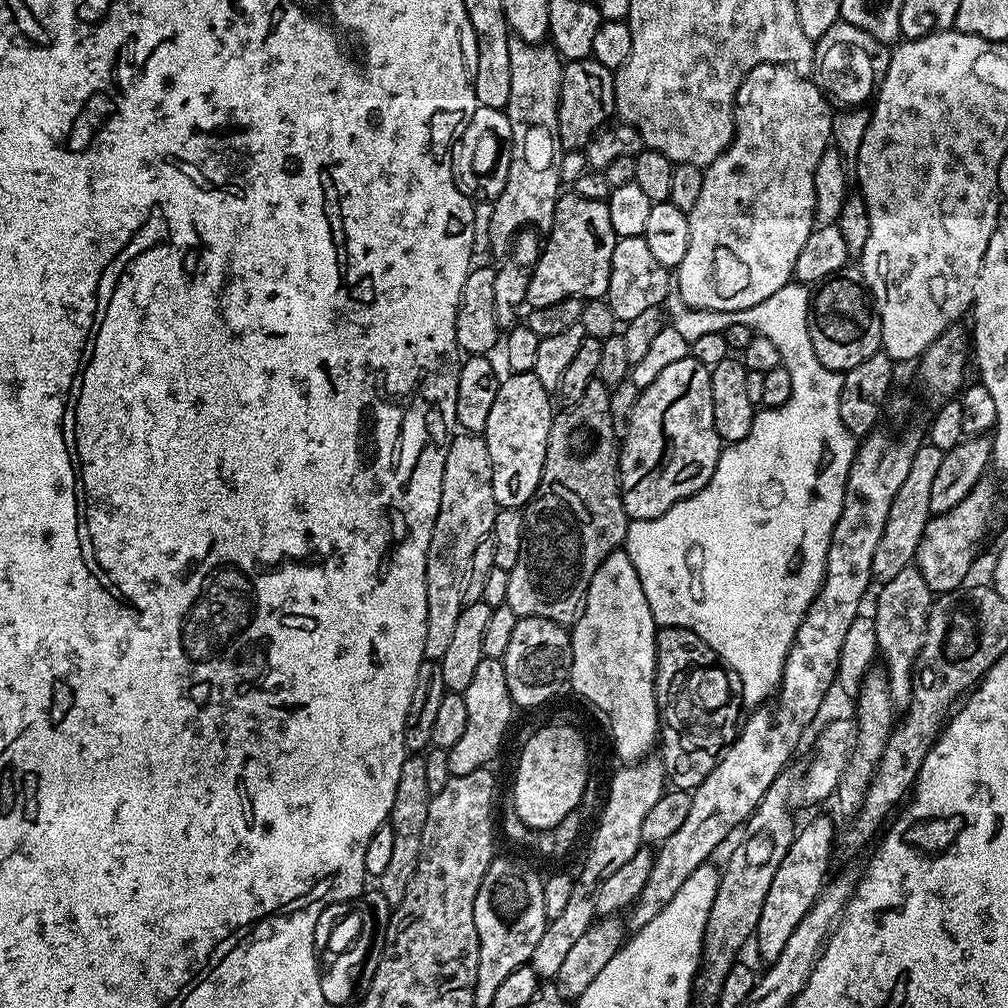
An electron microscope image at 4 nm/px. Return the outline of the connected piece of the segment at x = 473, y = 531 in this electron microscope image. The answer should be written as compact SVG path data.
M459 434L451 437L444 473L442 498L434 522L430 546L426 554L426 642L424 654L429 660L440 661L450 647L458 614L465 606L464 591L472 572L472 559L478 542L489 539L498 505L492 485L490 450L483 435Z

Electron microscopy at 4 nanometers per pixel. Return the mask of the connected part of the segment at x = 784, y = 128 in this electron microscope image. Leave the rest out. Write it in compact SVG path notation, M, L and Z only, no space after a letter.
M787 64L754 66L754 70L746 74L736 95L736 133L732 136L728 149L718 158L714 158L714 162L704 169L702 194L698 194L694 210L687 213L690 222L690 246L686 246L686 258L682 258L680 267L675 269L674 284L675 287L676 284L680 287L681 298L690 307L697 308L700 312L733 312L733 314L747 312L750 306L758 306L758 302L770 298L774 290L782 290L782 286L786 286L793 279L794 262L798 262L798 254L802 254L802 246L806 246L806 238L810 238L814 227L816 215L814 170L818 170L818 158L822 158L822 154L830 146L833 115L833 105L819 83Z

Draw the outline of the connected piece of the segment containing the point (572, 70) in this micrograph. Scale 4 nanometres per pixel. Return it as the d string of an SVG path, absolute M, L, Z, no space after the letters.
M593 58L570 60L565 63L558 114L560 142L565 149L587 149L593 137L613 119L615 110L616 78L612 70Z

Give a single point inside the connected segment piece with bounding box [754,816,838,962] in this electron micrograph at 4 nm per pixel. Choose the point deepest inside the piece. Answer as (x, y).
(797, 884)

